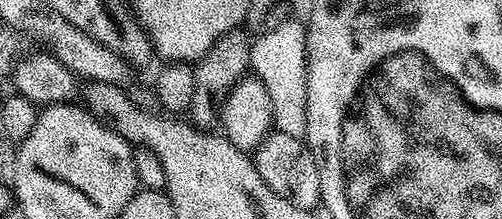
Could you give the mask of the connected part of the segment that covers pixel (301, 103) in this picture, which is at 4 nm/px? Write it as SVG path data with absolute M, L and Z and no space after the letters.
M297 18L285 20L276 30L268 30L250 46L249 71L264 82L272 98L274 128L279 132L304 134L308 130L308 70L306 69L306 29Z

